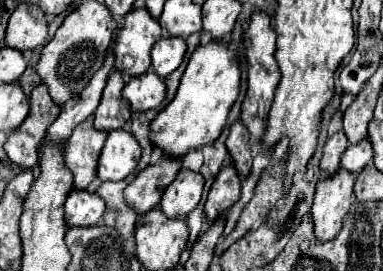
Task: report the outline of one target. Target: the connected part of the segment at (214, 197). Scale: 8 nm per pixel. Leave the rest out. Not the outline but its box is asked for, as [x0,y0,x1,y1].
[205,163,241,225]

